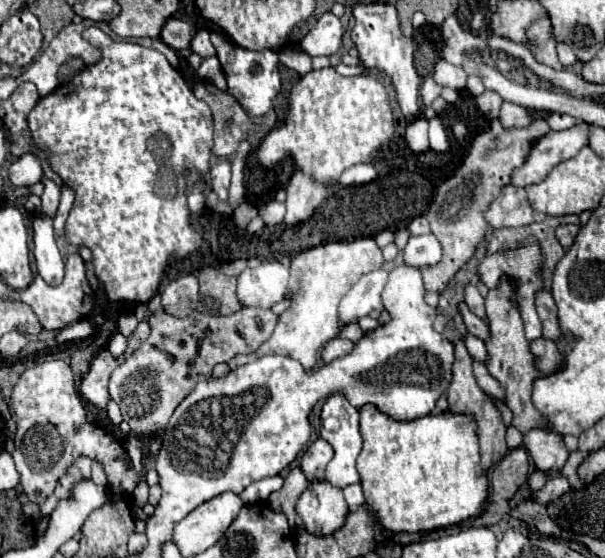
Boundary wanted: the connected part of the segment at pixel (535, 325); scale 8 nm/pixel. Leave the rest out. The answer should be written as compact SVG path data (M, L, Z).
M527 238L523 242L521 248L513 250L513 252L507 252L507 254L493 254L493 256L485 256L479 264L479 276L481 280L487 284L487 288L493 288L499 284L501 276L507 274L511 276L515 282L517 282L517 290L515 290L515 302L521 310L521 316L523 316L523 322L525 322L525 336L527 340L533 340L533 338L539 338L541 336L541 320L535 312L535 306L533 306L533 294L537 290L541 290L541 276L539 276L539 270L541 270L541 264L543 264L543 256L541 256L541 246L535 238Z

